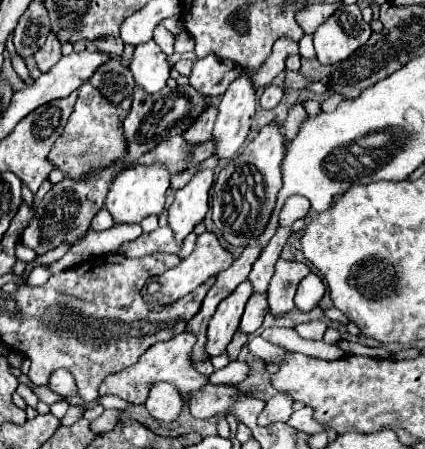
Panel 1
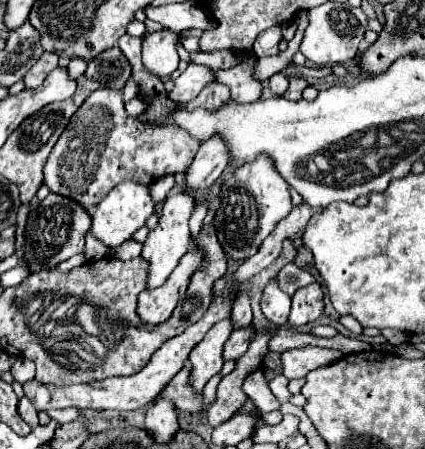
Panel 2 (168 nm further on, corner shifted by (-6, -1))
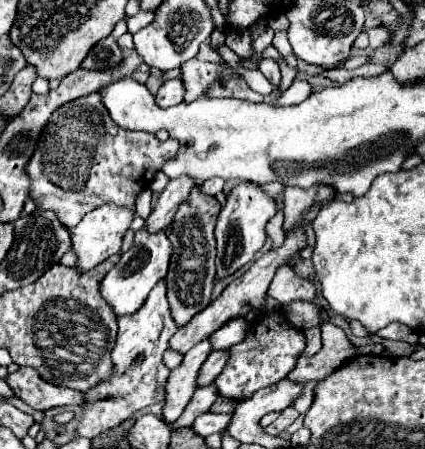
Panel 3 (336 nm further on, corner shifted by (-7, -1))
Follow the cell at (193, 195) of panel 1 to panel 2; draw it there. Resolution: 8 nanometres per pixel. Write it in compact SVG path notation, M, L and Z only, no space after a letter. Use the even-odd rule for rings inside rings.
M178 192L178 194L172 194L164 200L160 222L158 222L156 230L150 230L150 234L144 242L144 250L142 250L142 258L146 258L150 262L148 288L160 286L166 280L166 276L170 276L172 270L178 266L180 258L190 250L192 238L190 238L188 222L190 222L190 216L192 216L194 208L196 208L196 198L188 192Z

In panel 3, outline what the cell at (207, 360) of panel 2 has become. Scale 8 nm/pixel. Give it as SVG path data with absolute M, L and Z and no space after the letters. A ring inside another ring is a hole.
M203 340L183 356L183 362L177 368L171 370L167 386L165 386L167 398L165 398L165 406L163 406L163 414L161 414L161 420L165 424L171 424L175 418L179 418L183 408L191 400L193 392L197 390L195 376L201 368L203 360L209 356L209 352L211 352L211 344L209 344L209 340Z

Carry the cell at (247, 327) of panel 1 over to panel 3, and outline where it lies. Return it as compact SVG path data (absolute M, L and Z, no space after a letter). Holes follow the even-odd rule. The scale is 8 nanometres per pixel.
M227 350L211 352L197 374L197 388L211 384L215 380L215 376L219 376L219 372L223 370L223 364L227 364Z

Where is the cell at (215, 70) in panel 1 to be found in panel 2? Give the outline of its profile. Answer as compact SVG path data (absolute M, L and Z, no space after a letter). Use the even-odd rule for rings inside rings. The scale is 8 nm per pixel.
M190 64L180 74L180 78L176 80L176 86L170 92L170 98L174 98L180 104L190 102L190 100L194 100L202 92L202 88L206 88L212 82L216 82L216 76L214 76L214 70L210 66Z

